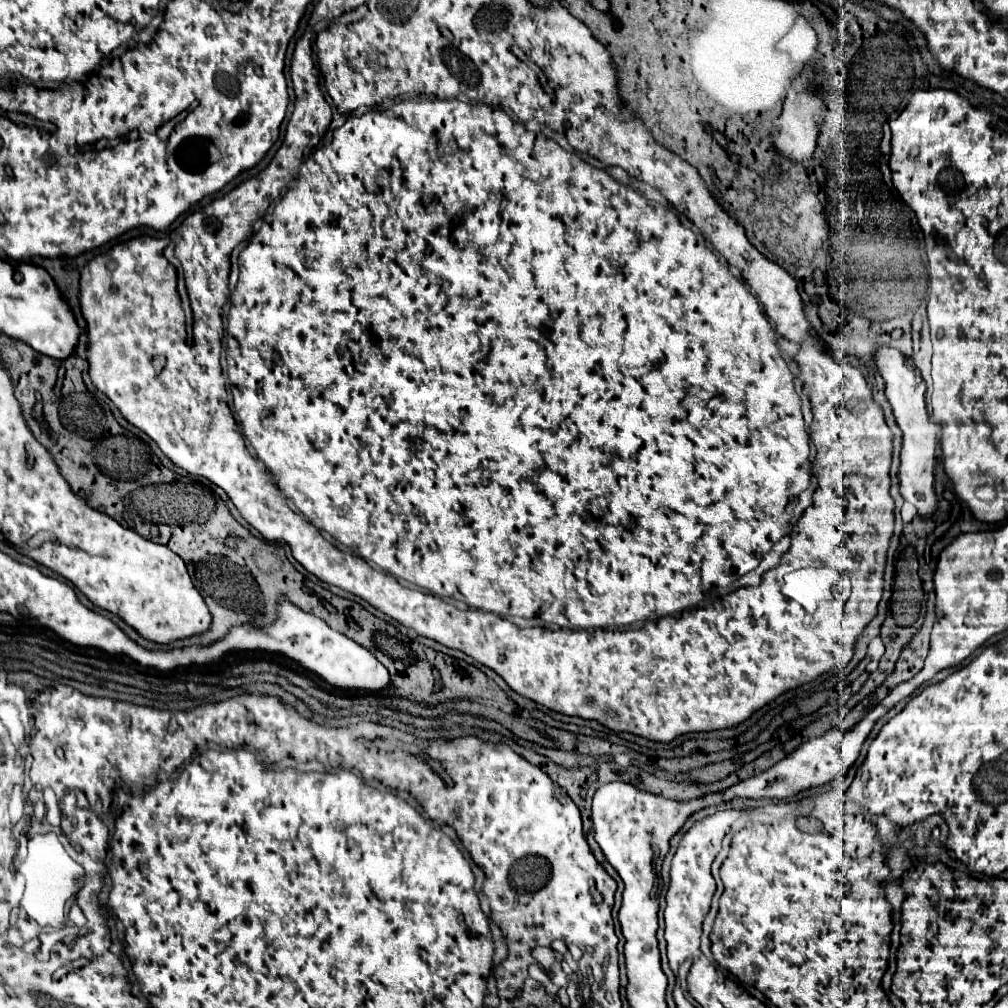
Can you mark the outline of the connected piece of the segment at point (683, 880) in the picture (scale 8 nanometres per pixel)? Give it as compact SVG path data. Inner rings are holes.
M721 810L713 816L707 816L695 822L685 836L673 856L671 862L671 884L667 890L665 900L665 940L667 943L667 958L669 966L677 976L679 964L691 958L699 959L701 926L709 912L711 898L715 894L715 880L711 876L711 862L721 850L721 840L729 832L729 826L737 818L737 810Z

